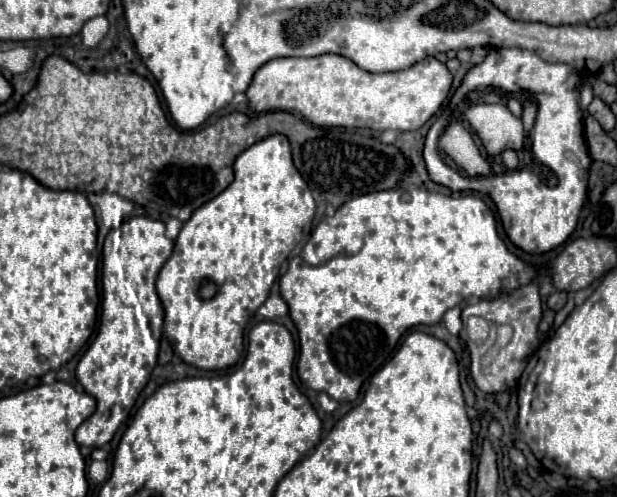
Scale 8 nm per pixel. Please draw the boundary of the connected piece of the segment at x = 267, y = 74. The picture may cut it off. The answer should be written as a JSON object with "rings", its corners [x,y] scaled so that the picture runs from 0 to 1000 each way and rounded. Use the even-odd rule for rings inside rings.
{"rings":[[[554,111],[506,119],[457,115],[428,127],[399,179],[402,215],[415,227],[470,223],[512,256],[596,256],[606,264],[674,264],[716,211],[733,171],[733,151],[703,115],[684,119],[639,147],[593,147]]]}

